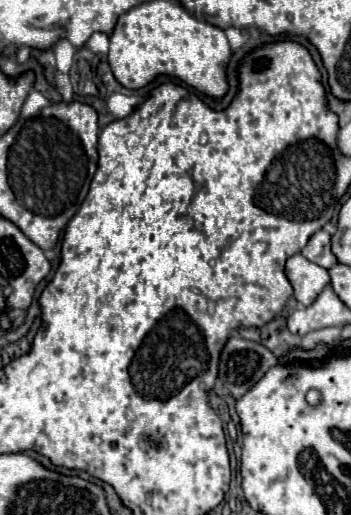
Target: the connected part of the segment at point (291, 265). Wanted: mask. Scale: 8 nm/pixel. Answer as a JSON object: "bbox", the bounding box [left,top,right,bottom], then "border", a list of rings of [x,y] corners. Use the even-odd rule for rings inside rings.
{"bbox":[286,254,330,306],"border":[[[296,254],[288,258],[286,262],[286,276],[294,288],[294,298],[302,302],[304,306],[312,304],[316,296],[324,290],[324,286],[330,282],[328,270],[322,266],[306,260],[302,254]]]}

